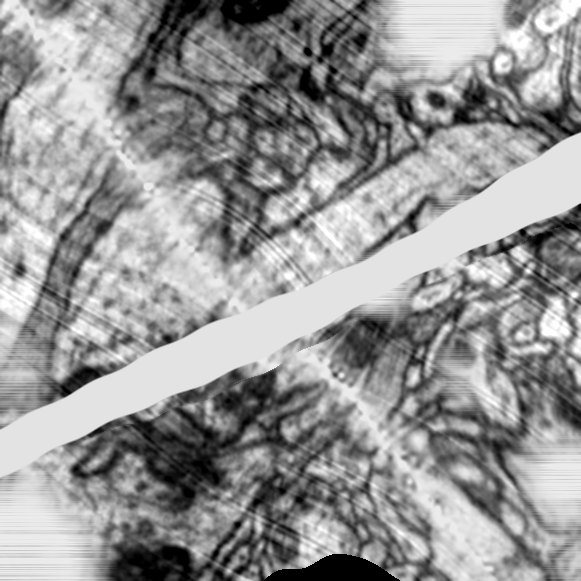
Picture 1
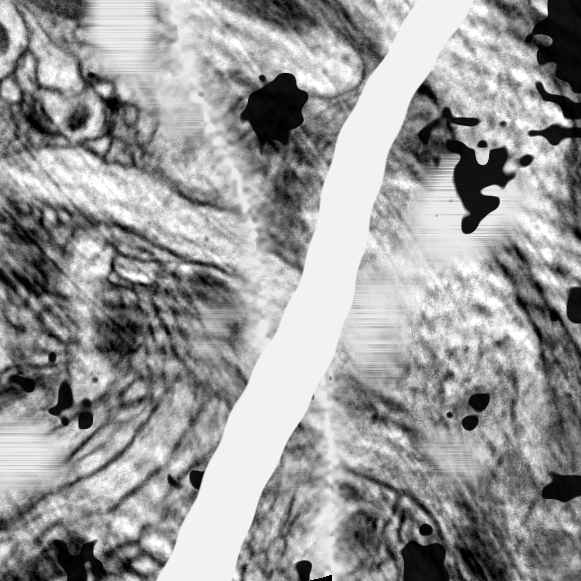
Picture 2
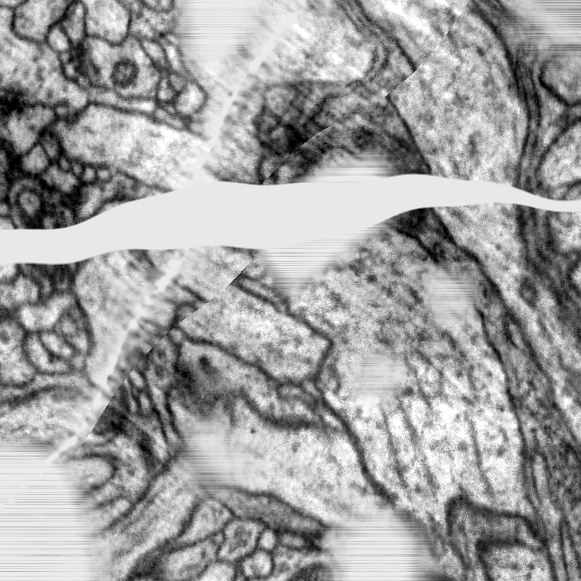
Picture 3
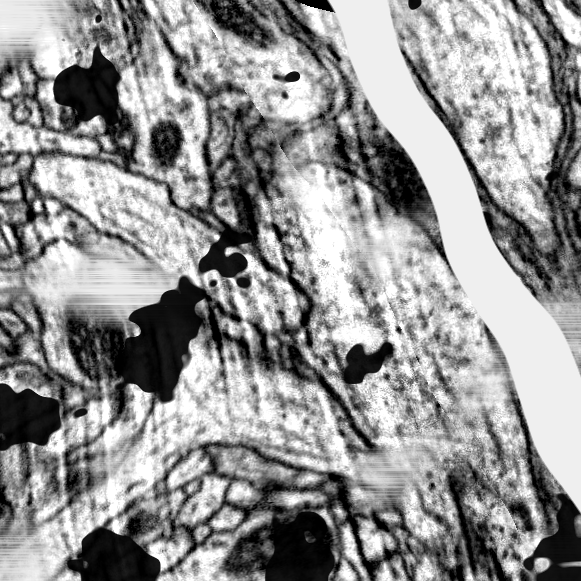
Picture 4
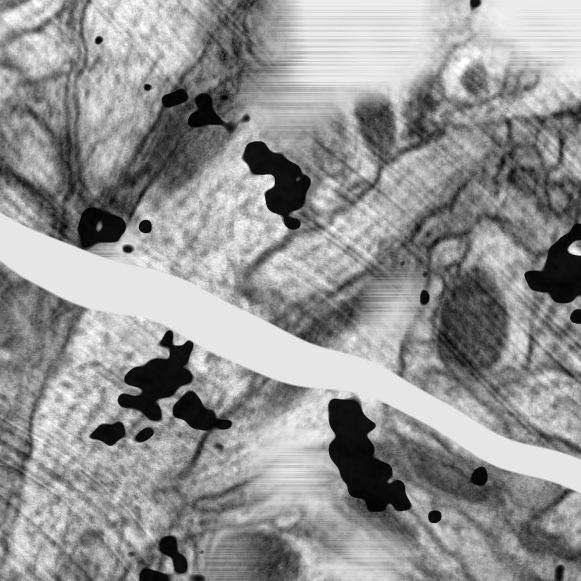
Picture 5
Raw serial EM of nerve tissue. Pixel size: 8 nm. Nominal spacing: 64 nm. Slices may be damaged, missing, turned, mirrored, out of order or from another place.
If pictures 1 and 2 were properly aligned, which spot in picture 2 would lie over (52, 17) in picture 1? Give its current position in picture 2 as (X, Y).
(515, 48)

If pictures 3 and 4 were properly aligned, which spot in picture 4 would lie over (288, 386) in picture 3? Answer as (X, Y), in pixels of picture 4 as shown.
(273, 346)

